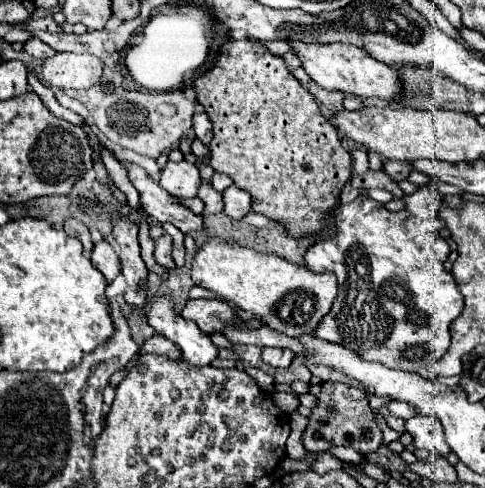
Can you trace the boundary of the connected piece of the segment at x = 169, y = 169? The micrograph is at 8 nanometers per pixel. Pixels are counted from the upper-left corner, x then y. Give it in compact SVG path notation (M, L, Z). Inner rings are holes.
M186 160L166 162L160 176L160 186L176 198L194 198L200 186L198 168Z

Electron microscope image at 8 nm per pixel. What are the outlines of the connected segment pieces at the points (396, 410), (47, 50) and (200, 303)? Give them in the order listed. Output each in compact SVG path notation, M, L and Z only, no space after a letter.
M392 402L392 404L388 404L388 410L390 410L392 416L402 418L402 420L408 420L408 418L416 416L416 410L406 402Z
M32 38L32 40L28 40L28 42L24 44L24 52L26 52L26 54L30 54L32 58L40 58L40 60L44 60L44 58L54 56L54 52L56 52L56 50L52 50L52 48L50 48L48 44L44 44L42 40Z
M188 300L180 314L182 318L196 322L198 328L206 334L212 334L216 330L222 332L228 322L238 320L232 308L222 300Z

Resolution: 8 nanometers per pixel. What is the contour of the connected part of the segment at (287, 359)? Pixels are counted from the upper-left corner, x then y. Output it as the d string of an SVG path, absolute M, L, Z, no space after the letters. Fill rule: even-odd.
M264 348L262 350L262 360L274 368L288 368L292 358L294 358L294 352L286 348Z

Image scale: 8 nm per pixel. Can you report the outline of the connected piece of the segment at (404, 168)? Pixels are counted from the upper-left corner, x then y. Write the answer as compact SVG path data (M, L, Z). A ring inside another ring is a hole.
M390 160L390 162L384 162L382 170L384 170L392 180L396 180L396 176L400 176L400 178L404 180L404 178L410 174L412 166L410 166L410 162L394 162L394 160Z

